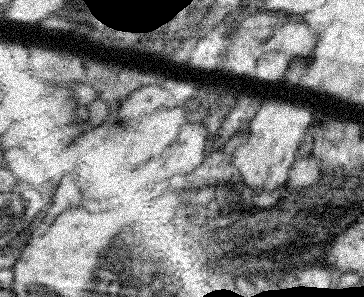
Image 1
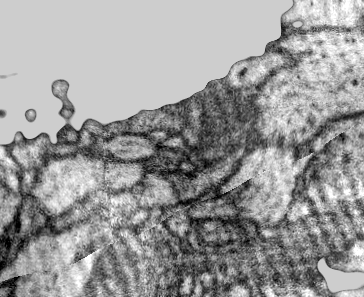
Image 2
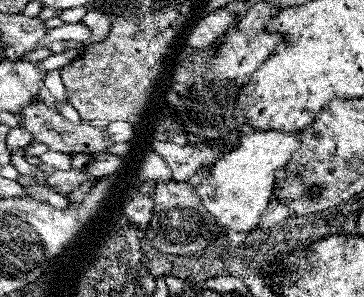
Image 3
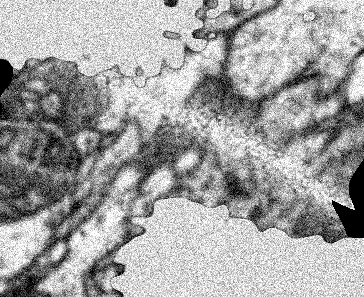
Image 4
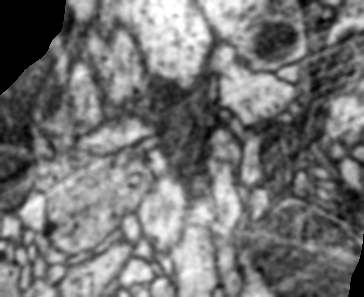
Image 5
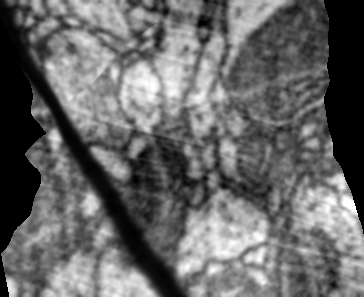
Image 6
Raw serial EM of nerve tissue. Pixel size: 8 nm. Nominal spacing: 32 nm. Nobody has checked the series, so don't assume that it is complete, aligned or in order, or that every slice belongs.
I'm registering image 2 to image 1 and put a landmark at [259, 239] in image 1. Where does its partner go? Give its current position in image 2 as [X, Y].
[270, 260]

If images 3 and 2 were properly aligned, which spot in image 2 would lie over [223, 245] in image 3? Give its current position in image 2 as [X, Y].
[254, 243]

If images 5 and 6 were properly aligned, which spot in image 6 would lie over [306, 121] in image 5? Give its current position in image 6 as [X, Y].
[282, 204]

